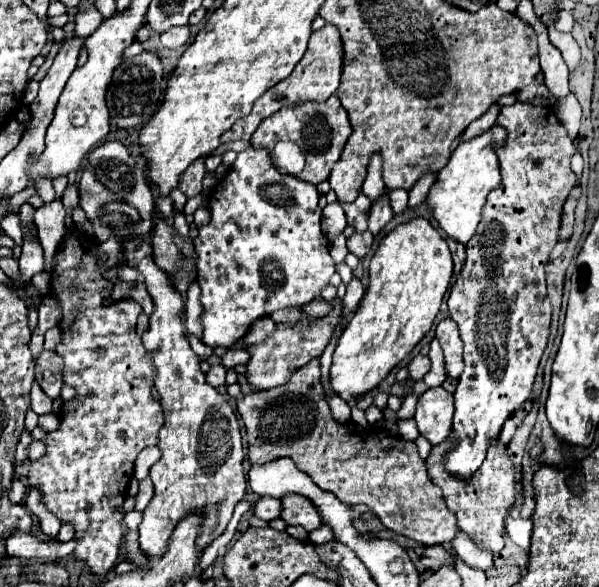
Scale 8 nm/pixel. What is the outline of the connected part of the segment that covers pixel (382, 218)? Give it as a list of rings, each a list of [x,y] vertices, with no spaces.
[[[384,189],[382,197],[378,201],[374,201],[370,207],[370,231],[376,235],[392,217],[394,217],[394,211],[390,207],[388,189]]]

